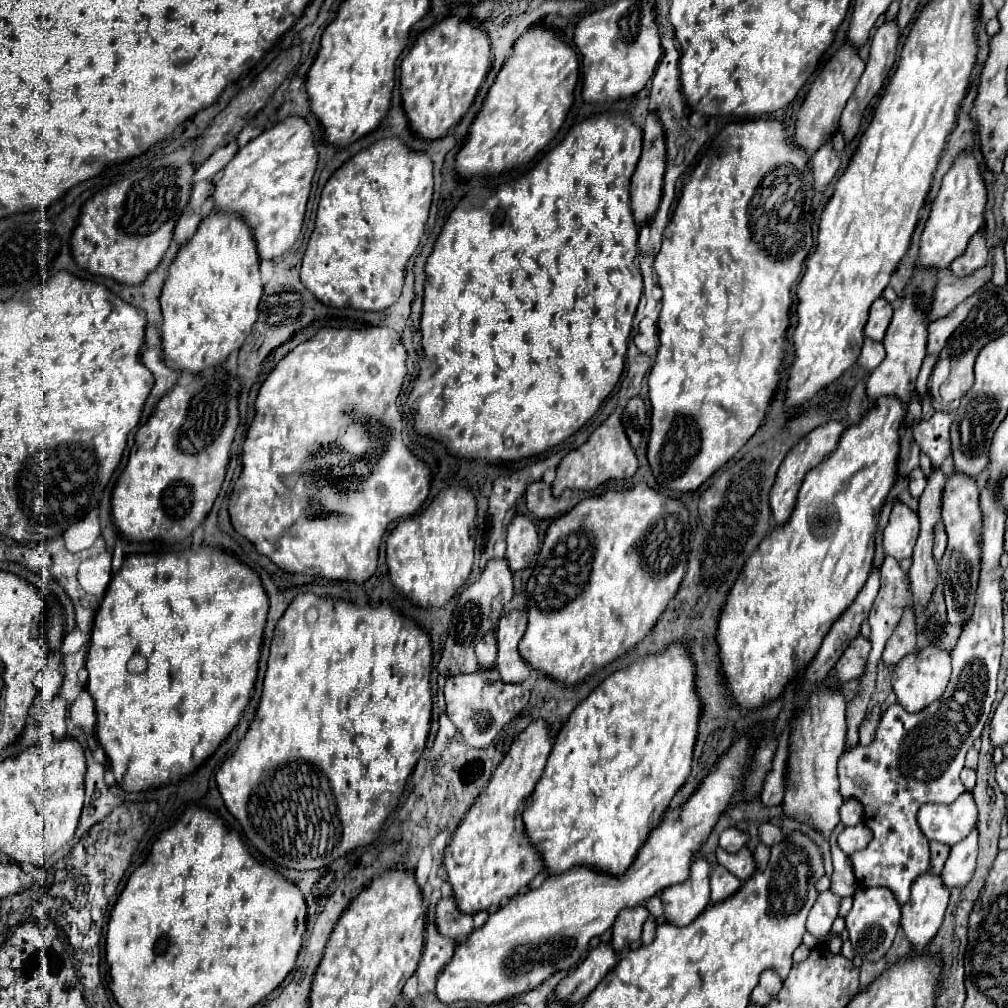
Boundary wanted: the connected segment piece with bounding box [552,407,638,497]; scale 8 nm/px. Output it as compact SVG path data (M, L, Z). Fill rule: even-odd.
M618 407L590 437L584 445L570 451L558 465L558 475L552 485L552 495L560 497L564 489L580 489L580 491L592 491L600 485L604 485L610 479L630 479L636 469L638 461L634 455L634 449L630 447L630 441L624 433L624 427L620 423L622 409Z

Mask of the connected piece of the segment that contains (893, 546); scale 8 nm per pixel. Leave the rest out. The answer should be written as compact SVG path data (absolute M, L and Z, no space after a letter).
M896 501L890 513L888 527L884 529L884 551L886 555L902 561L906 557L912 557L912 549L918 535L918 515L904 505L902 501Z

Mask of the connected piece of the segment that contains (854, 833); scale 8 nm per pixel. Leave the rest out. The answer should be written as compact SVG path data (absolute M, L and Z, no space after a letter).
M858 823L854 827L846 827L838 835L838 847L846 853L852 855L854 851L864 849L872 841L872 831L866 827L866 823Z

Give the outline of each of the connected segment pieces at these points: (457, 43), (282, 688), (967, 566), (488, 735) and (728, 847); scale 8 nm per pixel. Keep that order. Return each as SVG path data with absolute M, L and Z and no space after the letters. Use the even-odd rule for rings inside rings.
M442 19L432 29L420 33L414 47L408 51L408 55L400 63L402 107L406 111L410 129L428 141L444 137L468 113L488 71L490 71L490 41L486 31L480 25L460 21L460 19Z
M302 593L294 597L294 601L290 603L286 613L274 627L268 669L264 677L264 691L262 691L260 705L256 709L254 723L250 725L246 739L240 741L234 755L226 759L216 773L218 791L224 799L226 809L238 819L246 839L260 851L260 855L264 855L266 859L274 861L280 867L288 867L296 871L310 871L310 869L328 867L334 859L344 857L348 851L356 847L370 845L380 835L384 821L398 807L406 781L412 775L426 747L426 737L430 731L430 717L432 717L430 669L432 669L430 637L414 621L408 621L402 615L398 615L390 605L360 607L360 605L354 605L342 599L316 597L314 593ZM312 609L316 611L316 617L312 623L308 623L308 613Z
M952 473L944 489L944 509L942 521L948 533L948 547L940 563L940 575L944 581L944 597L948 609L948 623L964 627L974 609L976 587L980 577L980 541L982 541L982 511L978 503L978 487L974 479L966 475Z
M478 667L472 674L447 677L444 697L446 697L446 715L456 725L464 743L468 747L482 749L482 747L488 747L494 741L494 737L502 731L502 727L508 725L524 709L524 705L530 699L530 689L526 689L520 683L506 685L502 681L492 683L484 680Z
M730 827L720 835L720 847L728 853L738 853L742 847L748 845L748 841L750 841L750 835L736 827Z

